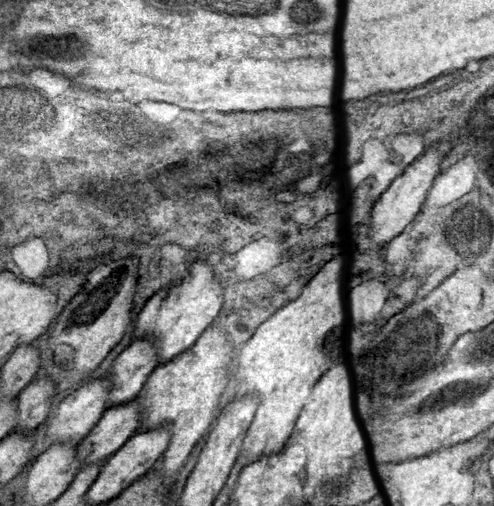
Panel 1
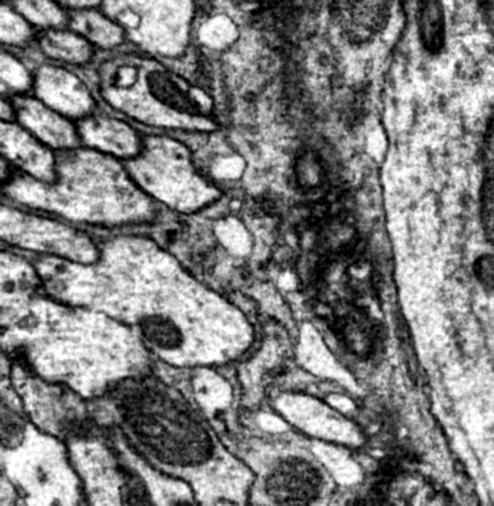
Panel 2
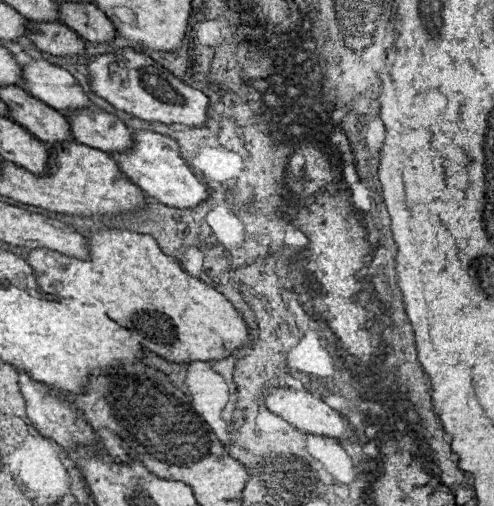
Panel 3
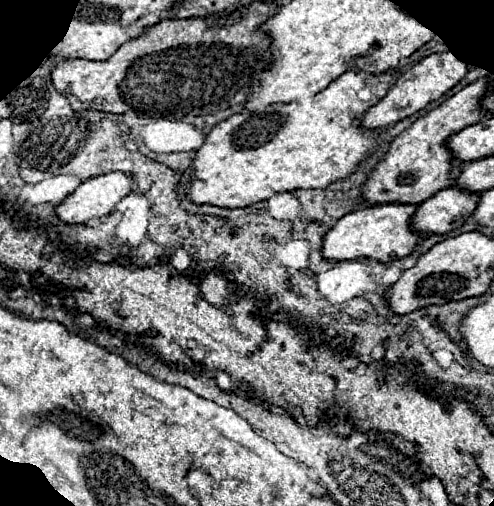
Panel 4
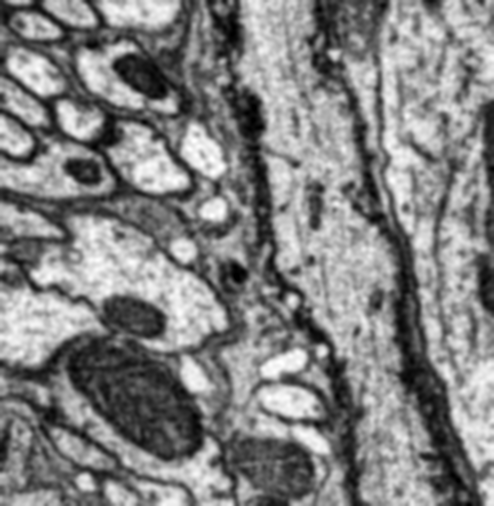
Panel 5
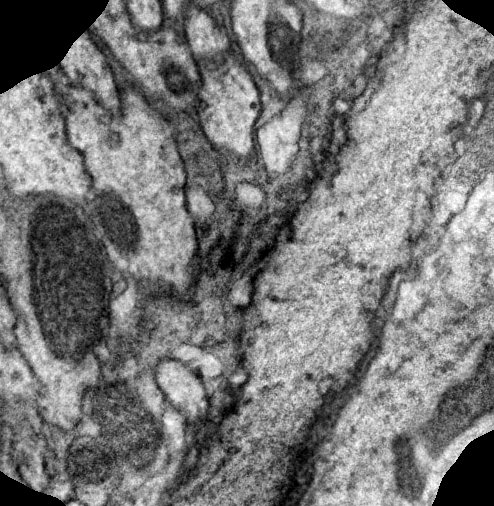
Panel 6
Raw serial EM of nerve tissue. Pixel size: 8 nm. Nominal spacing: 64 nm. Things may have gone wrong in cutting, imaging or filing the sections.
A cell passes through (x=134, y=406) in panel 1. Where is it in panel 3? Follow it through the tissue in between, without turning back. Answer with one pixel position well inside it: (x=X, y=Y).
(x=46, y=125)

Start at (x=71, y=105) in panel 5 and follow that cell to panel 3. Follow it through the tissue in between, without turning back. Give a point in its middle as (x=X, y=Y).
(x=99, y=129)

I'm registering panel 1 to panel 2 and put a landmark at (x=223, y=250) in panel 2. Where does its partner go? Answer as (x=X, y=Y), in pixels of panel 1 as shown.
(x=261, y=274)

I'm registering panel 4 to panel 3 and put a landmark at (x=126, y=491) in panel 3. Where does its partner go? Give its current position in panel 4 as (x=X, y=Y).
(x=136, y=10)

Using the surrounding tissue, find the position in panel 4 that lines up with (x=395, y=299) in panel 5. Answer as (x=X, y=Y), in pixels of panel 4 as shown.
(x=119, y=340)

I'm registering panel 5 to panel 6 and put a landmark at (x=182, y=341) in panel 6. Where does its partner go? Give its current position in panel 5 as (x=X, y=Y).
(x=255, y=362)

